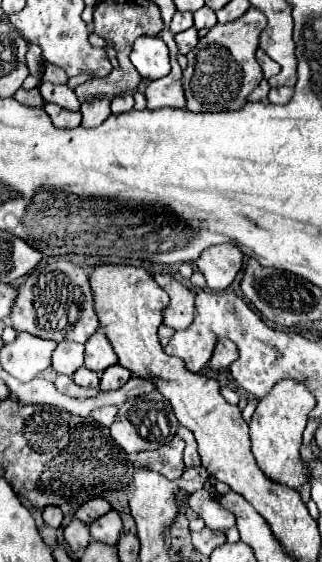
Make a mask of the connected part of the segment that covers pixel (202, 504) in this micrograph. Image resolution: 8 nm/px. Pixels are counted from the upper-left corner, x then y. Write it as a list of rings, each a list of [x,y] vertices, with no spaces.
[[[201,489],[201,491],[195,491],[193,495],[189,495],[187,503],[205,521],[205,527],[215,529],[215,531],[227,531],[227,529],[235,527],[235,517],[231,513],[227,513],[227,509],[217,505],[217,499],[207,489]]]

